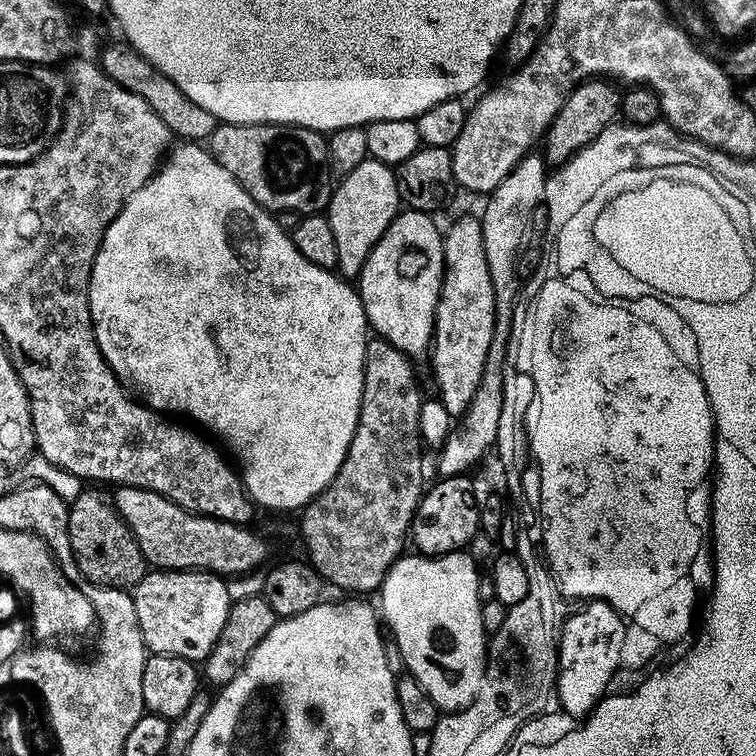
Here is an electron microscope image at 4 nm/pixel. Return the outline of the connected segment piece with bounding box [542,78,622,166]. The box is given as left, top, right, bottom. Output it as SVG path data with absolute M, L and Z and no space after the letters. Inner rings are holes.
M608 78L587 79L579 83L568 97L564 99L562 110L550 122L548 131L542 137L542 155L545 165L559 166L565 164L578 150L582 150L602 130L606 130L621 115L620 98L621 89L616 89L617 85Z

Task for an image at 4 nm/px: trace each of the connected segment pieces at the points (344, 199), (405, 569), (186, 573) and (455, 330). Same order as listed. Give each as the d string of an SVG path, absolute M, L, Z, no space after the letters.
M369 158L354 166L350 174L339 177L338 183L333 187L326 215L334 230L336 268L341 277L359 277L369 248L388 229L390 222L401 208L396 174L389 165Z
M464 550L447 552L445 556L408 555L401 555L384 575L378 589L378 612L387 631L388 628L392 631L392 640L400 651L400 660L408 667L405 668L407 675L416 679L418 686L430 694L437 709L445 713L459 712L478 694L484 676L486 633L482 626L481 603L477 597L482 572Z
M148 570L134 587L132 601L149 653L181 656L193 662L208 657L233 604L227 596L225 577L199 570Z
M475 215L464 216L449 226L443 233L443 279L440 282L440 297L436 302L436 327L434 339L430 345L432 356L432 376L436 379L438 399L446 406L449 416L463 417L465 410L474 398L474 390L478 390L478 382L482 378L482 370L486 366L486 354L490 350L490 342L494 338L496 325L496 295L494 282L490 278L490 270L484 257L484 243L479 219Z

